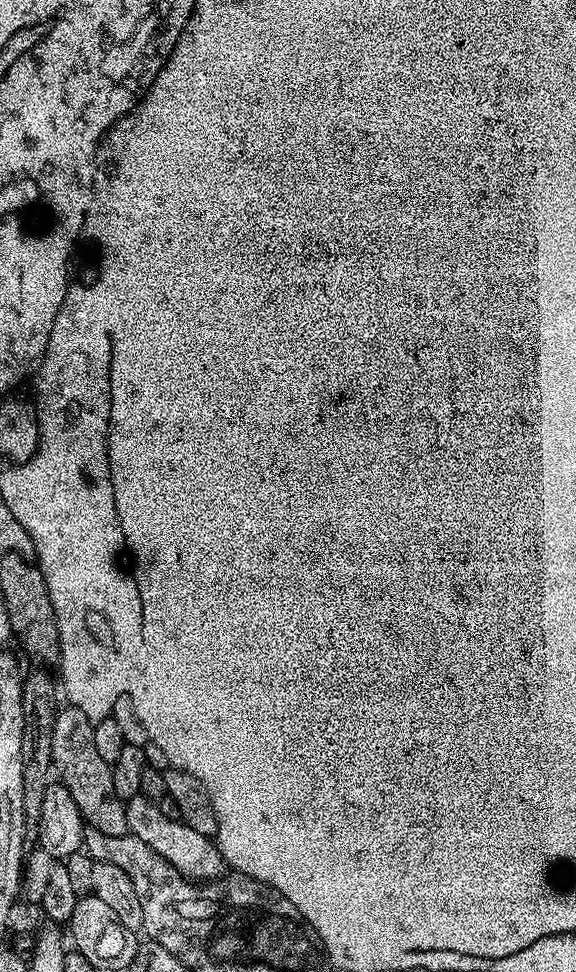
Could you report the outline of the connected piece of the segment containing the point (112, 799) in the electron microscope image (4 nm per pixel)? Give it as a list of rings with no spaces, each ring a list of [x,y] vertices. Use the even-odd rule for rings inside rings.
[[[73,707],[57,711],[53,732],[52,767],[59,783],[67,786],[74,802],[78,802],[78,810],[91,831],[126,836],[129,831],[125,801],[121,800],[114,790],[111,764],[102,762],[98,749],[94,747],[94,720],[90,717],[88,712]]]

